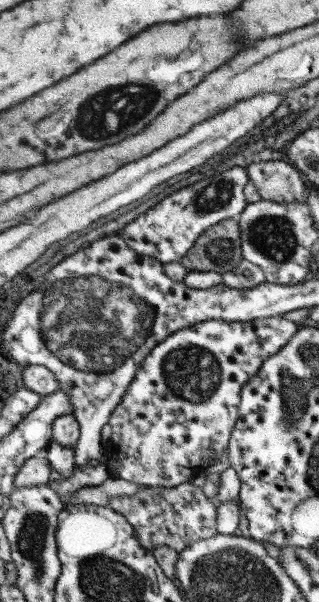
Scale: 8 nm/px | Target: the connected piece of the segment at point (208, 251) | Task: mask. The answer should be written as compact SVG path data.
M238 218L219 222L198 238L180 263L199 272L227 274L237 269L244 259L241 228Z

